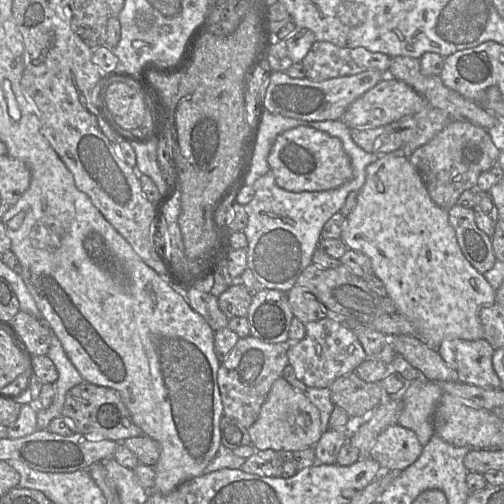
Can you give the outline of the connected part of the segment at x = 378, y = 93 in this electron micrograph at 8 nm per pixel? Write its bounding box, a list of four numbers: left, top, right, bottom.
[341,76,428,128]

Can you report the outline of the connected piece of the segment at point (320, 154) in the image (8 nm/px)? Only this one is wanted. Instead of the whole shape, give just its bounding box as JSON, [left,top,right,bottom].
[268,126,354,192]

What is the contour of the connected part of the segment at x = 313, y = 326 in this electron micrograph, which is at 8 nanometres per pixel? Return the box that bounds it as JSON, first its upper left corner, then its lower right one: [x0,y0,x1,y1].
[287,315,367,388]

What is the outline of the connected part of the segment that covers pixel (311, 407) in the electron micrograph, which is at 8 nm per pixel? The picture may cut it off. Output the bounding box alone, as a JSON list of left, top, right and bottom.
[248,376,321,451]

